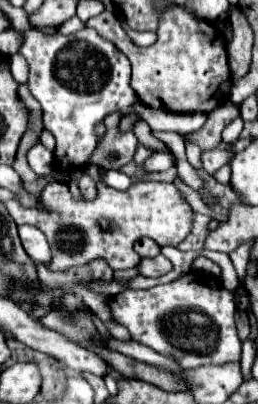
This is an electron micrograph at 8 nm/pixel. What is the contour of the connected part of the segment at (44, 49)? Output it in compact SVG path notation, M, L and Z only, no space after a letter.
M84 27L82 31L72 33L72 35L42 33L38 29L24 29L24 31L20 31L20 35L22 35L22 45L20 45L18 53L24 55L24 59L28 61L28 67L30 67L28 89L42 107L44 127L48 131L52 131L52 135L56 137L54 165L62 173L72 173L76 169L84 169L96 149L94 123L98 123L112 111L122 111L122 115L128 115L130 105L136 99L136 95L130 87L130 61L110 41L104 41L90 27Z

